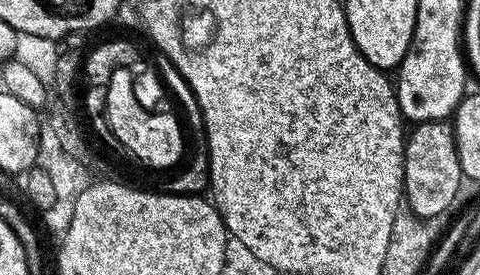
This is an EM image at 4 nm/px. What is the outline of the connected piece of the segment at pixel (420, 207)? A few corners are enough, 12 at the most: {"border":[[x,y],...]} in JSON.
{"border":[[449,120],[420,121],[404,155],[404,201],[447,212],[464,189]]}

